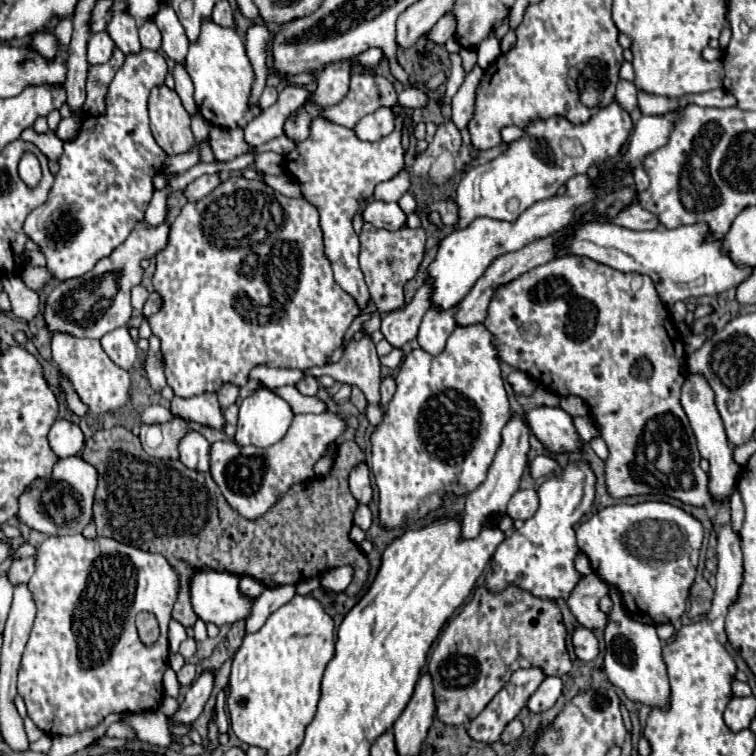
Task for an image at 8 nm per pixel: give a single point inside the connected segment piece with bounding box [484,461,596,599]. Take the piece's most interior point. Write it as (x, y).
(539, 557)

